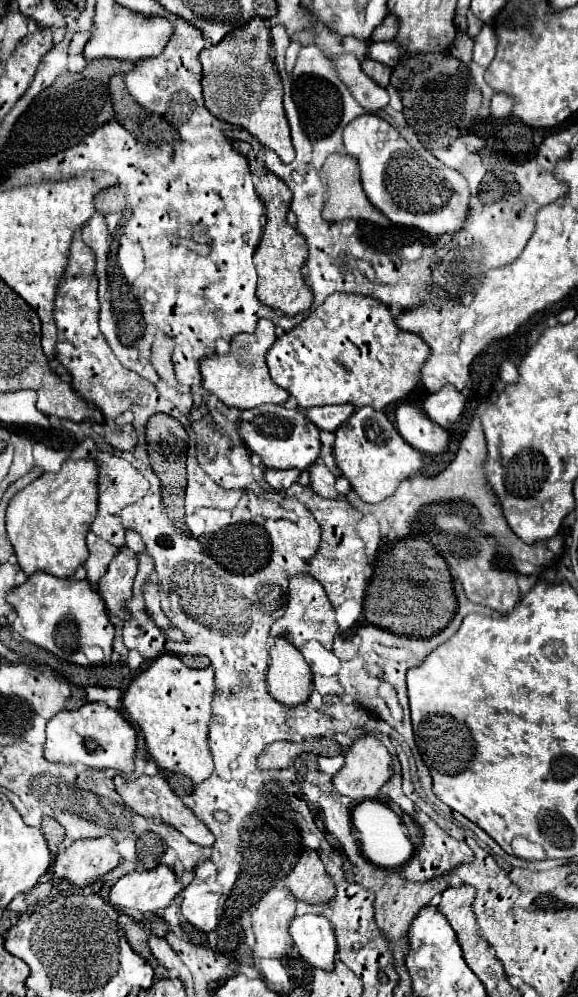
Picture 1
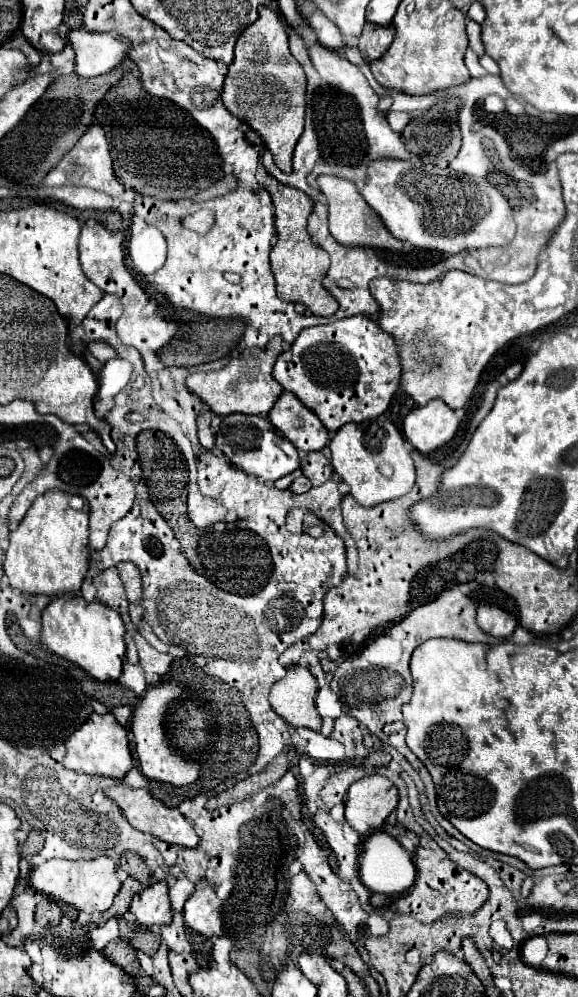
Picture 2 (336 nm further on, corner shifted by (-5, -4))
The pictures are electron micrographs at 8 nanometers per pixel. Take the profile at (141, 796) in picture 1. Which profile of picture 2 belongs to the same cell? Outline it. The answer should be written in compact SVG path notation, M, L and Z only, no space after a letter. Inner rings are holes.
M115 785L115 787L105 789L105 795L111 797L121 807L127 821L135 829L139 829L143 833L151 833L151 835L155 835L155 837L171 843L171 845L179 845L179 847L197 847L199 845L199 837L197 837L193 825L179 813L179 809L163 805L147 789L131 789L127 785Z

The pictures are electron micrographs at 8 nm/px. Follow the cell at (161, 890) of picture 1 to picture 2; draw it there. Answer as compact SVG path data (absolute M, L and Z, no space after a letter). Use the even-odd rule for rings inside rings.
M157 881L137 893L129 911L135 915L137 923L141 925L167 925L171 921L171 901L167 881Z

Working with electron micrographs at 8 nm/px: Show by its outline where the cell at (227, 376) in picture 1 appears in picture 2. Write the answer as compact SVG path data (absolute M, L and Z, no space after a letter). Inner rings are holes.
M277 335L273 337L267 347L263 349L243 349L243 353L219 371L209 373L193 373L187 377L187 387L209 405L215 415L229 415L229 413L245 413L245 415L267 415L277 399L283 393L283 387L271 377L271 369L275 359L283 351L283 339Z

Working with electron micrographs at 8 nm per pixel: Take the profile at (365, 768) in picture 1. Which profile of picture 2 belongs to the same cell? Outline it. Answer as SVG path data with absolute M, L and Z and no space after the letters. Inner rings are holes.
M367 775L347 791L345 819L363 837L379 831L397 807L397 787L383 775Z

